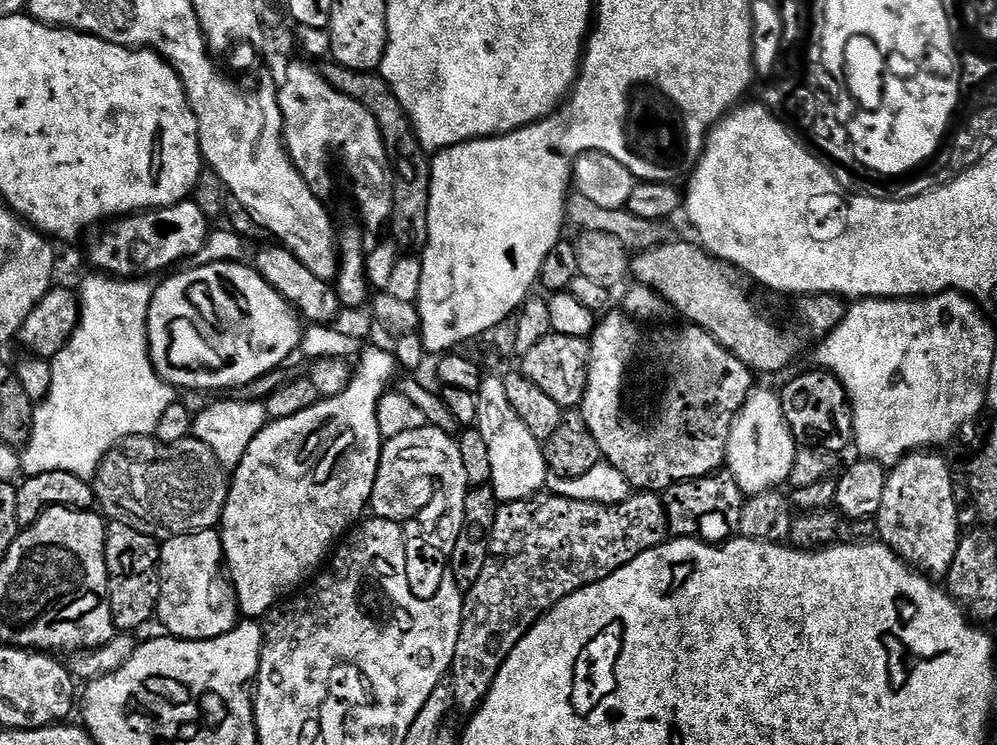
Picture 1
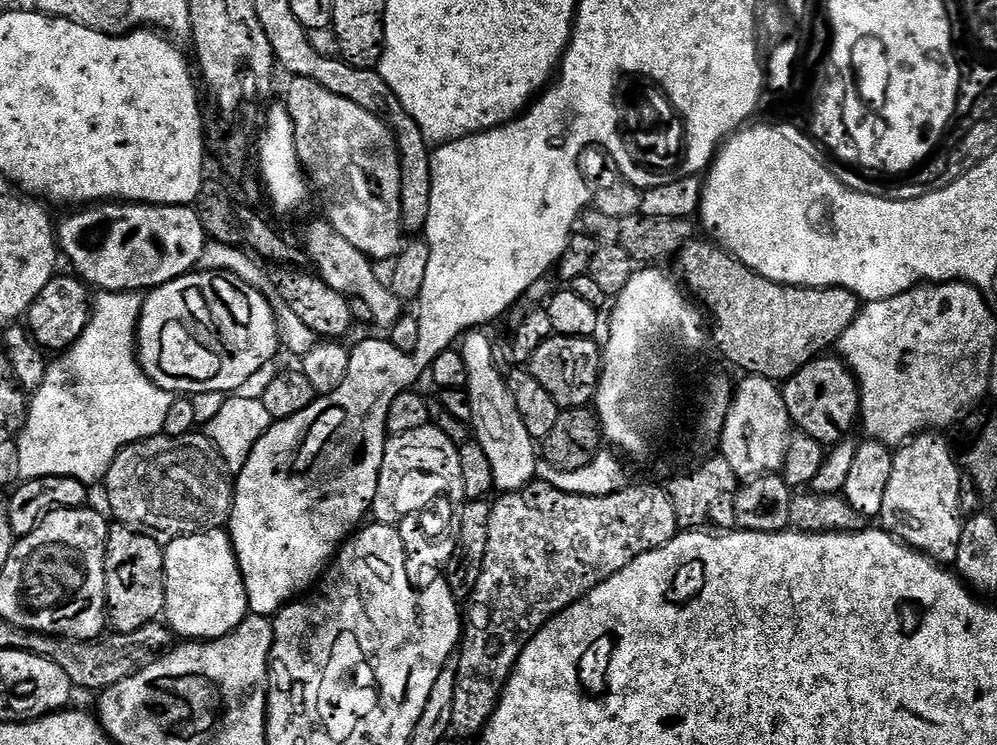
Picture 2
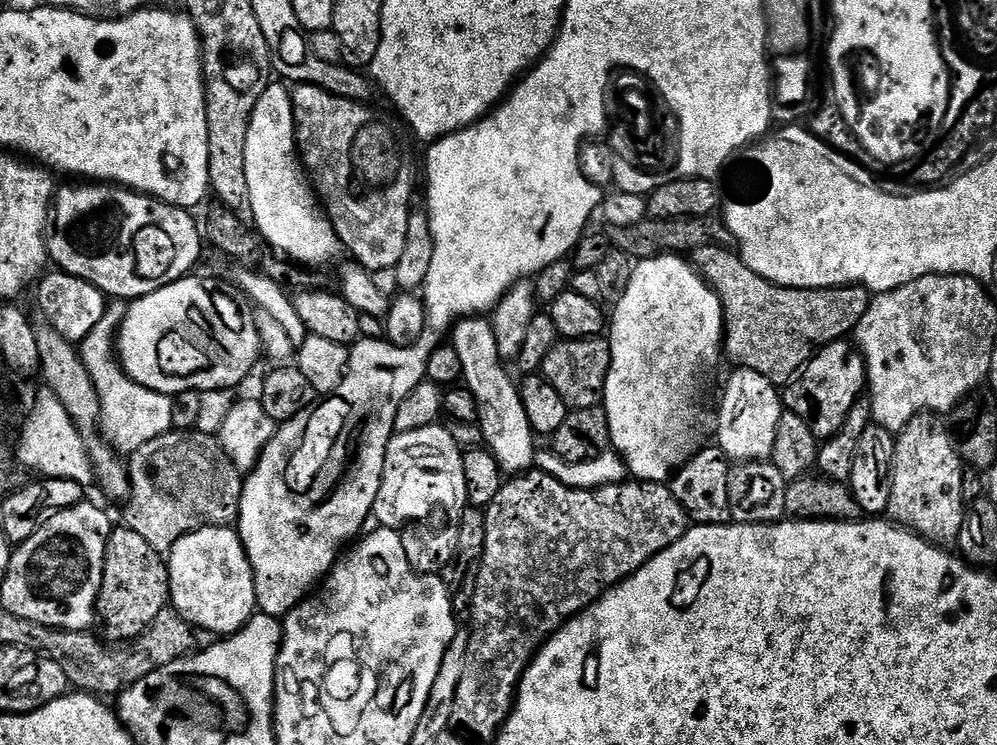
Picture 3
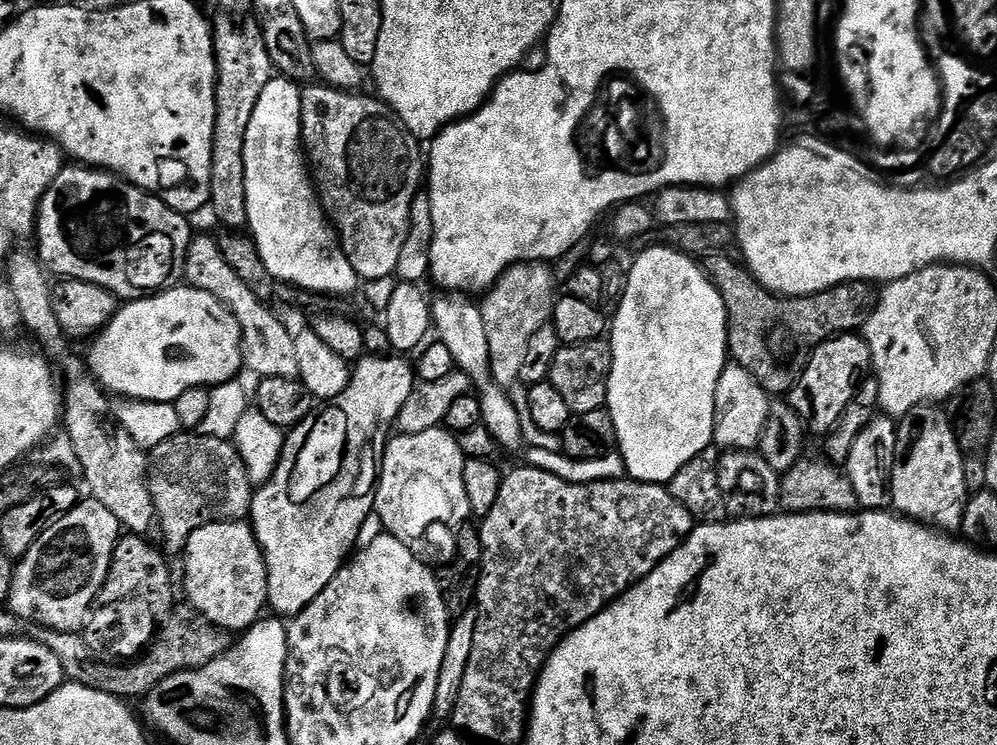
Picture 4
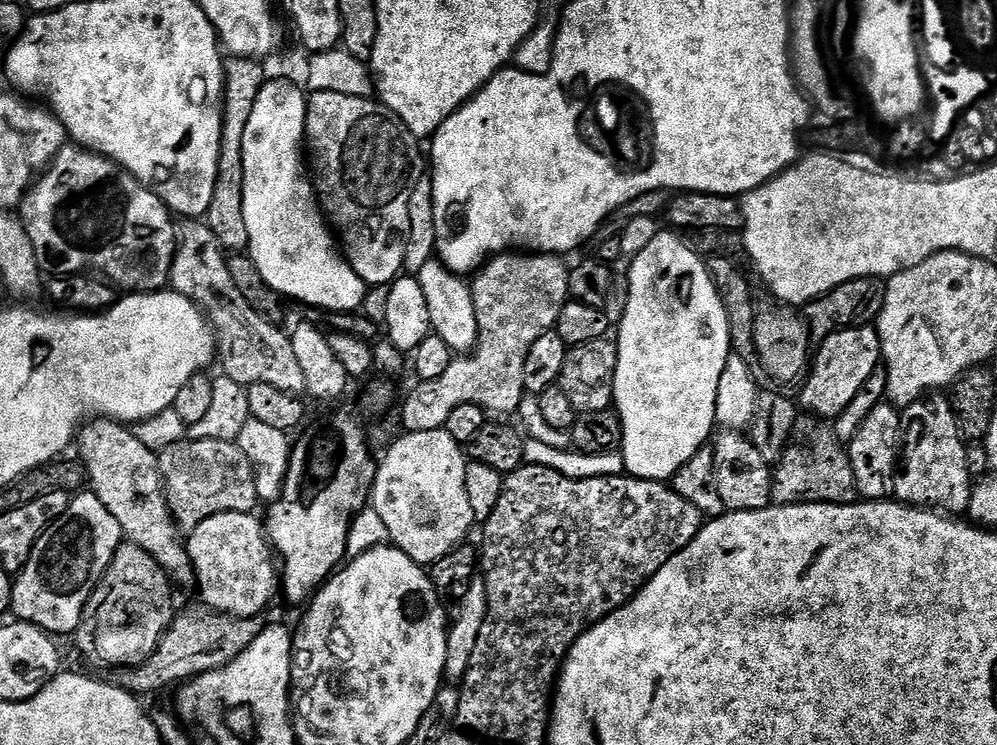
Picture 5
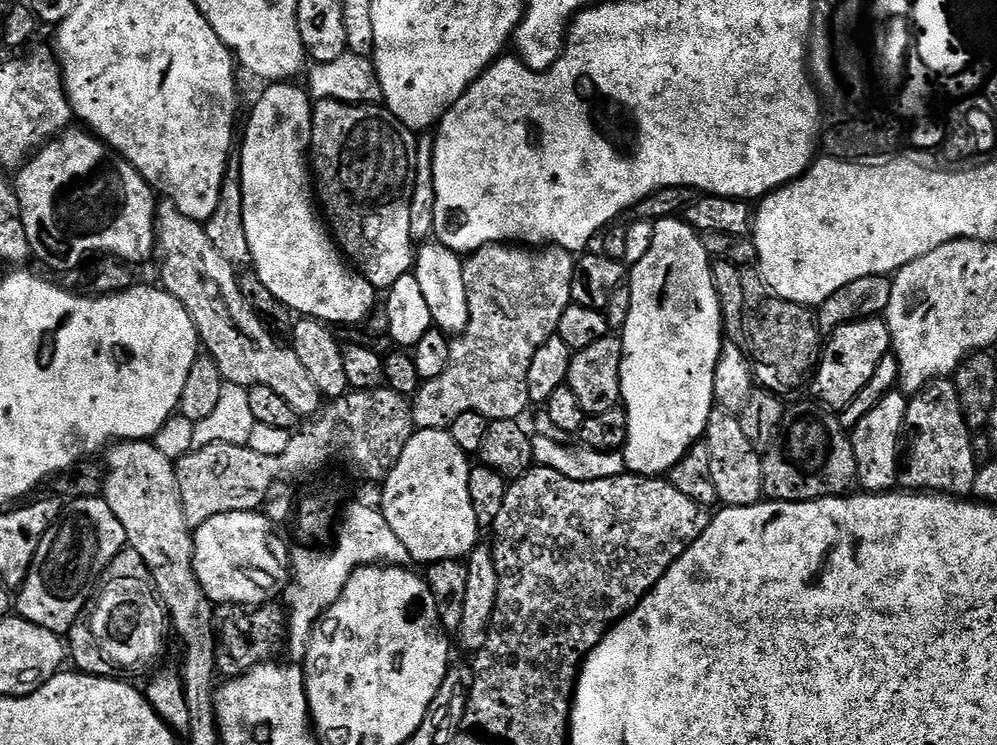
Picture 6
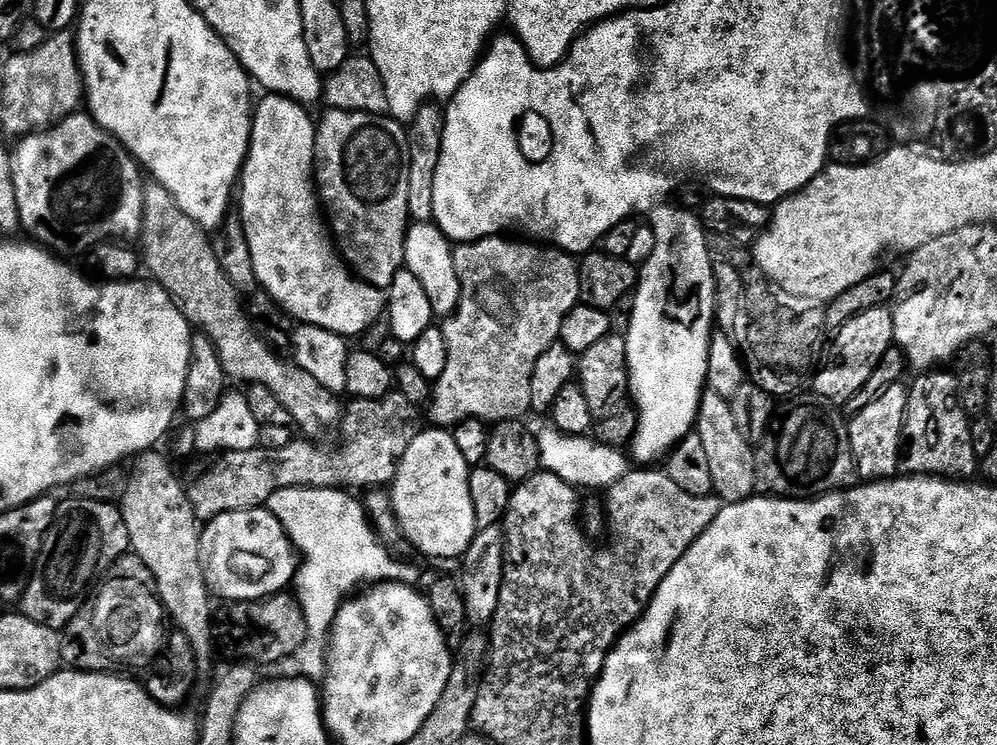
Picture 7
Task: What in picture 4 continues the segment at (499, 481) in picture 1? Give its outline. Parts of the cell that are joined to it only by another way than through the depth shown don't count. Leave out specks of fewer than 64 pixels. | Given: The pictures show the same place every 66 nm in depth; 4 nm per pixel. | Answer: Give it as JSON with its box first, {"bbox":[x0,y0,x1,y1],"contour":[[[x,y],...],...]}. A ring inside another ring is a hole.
{"bbox":[431,294,524,449],"contour":[[[440,294],[431,301],[432,323],[434,332],[439,343],[450,349],[450,354],[454,354],[456,366],[459,371],[467,376],[473,385],[476,384],[480,405],[482,406],[482,423],[490,434],[494,434],[496,441],[500,443],[501,449],[516,448],[524,440],[524,424],[522,412],[516,409],[516,404],[507,396],[505,389],[497,384],[492,378],[492,351],[490,342],[486,336],[486,322],[480,313],[480,304],[471,304],[469,297],[464,294]]]}

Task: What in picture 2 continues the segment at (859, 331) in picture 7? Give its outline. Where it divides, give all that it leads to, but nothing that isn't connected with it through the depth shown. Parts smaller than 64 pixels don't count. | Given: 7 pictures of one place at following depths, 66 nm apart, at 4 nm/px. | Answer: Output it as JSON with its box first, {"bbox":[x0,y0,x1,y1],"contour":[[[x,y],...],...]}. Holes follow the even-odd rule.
{"bbox":[782,359,860,446],"contour":[[[828,359],[812,360],[782,384],[789,421],[799,431],[825,446],[845,439],[855,424],[857,427],[860,415],[860,384],[856,381],[856,375],[843,359]]]}

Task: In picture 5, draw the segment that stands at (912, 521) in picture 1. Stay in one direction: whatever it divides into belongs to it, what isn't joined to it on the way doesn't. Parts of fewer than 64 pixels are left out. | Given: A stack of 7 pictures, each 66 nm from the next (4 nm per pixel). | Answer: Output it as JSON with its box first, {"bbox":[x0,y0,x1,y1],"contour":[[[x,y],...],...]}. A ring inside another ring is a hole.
{"bbox":[892,394,974,513],"contour":[[[944,394],[925,395],[903,409],[902,416],[902,451],[892,478],[892,496],[917,508],[967,513],[974,478],[966,466],[966,441],[960,435],[951,399]]]}

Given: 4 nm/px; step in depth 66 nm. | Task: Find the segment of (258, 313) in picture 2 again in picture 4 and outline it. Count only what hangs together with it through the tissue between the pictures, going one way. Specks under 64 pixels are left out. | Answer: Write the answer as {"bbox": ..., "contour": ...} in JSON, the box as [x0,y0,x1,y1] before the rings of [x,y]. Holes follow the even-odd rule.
{"bbox":[86,286,244,404],"contour":[[[173,286],[159,294],[149,294],[143,300],[125,303],[108,326],[99,330],[86,364],[101,388],[109,393],[117,392],[120,398],[170,404],[191,388],[237,379],[236,371],[241,371],[244,363],[240,323],[216,296],[191,286],[180,287]]]}

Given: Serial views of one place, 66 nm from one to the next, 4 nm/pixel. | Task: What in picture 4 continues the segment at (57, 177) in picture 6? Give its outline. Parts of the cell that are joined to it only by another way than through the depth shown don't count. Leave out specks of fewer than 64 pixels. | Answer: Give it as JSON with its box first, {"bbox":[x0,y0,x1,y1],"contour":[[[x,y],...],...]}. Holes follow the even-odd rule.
{"bbox":[34,166,194,302],"contour":[[[66,166],[40,199],[34,248],[40,263],[53,277],[97,284],[124,302],[143,300],[149,294],[159,294],[173,287],[183,277],[186,254],[194,235],[188,220],[185,213],[175,212],[151,192],[142,191],[115,172],[87,166]]]}

